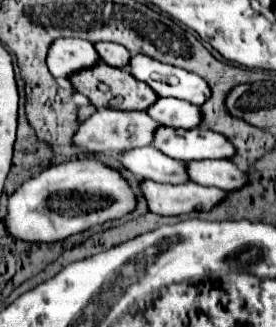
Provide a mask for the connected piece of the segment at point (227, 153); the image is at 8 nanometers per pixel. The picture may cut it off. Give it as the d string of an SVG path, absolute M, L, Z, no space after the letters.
M161 127L157 131L157 139L153 145L165 155L179 161L201 161L201 159L231 159L235 155L235 147L227 141L227 137L207 129L175 129Z

